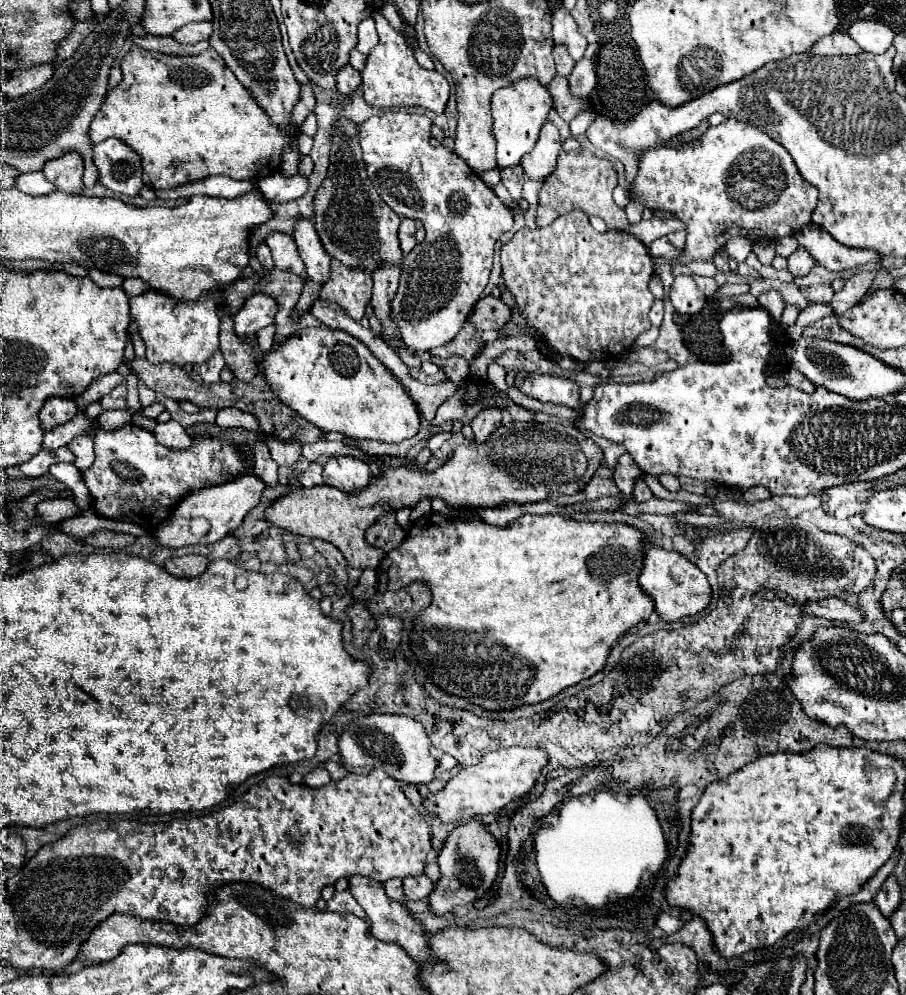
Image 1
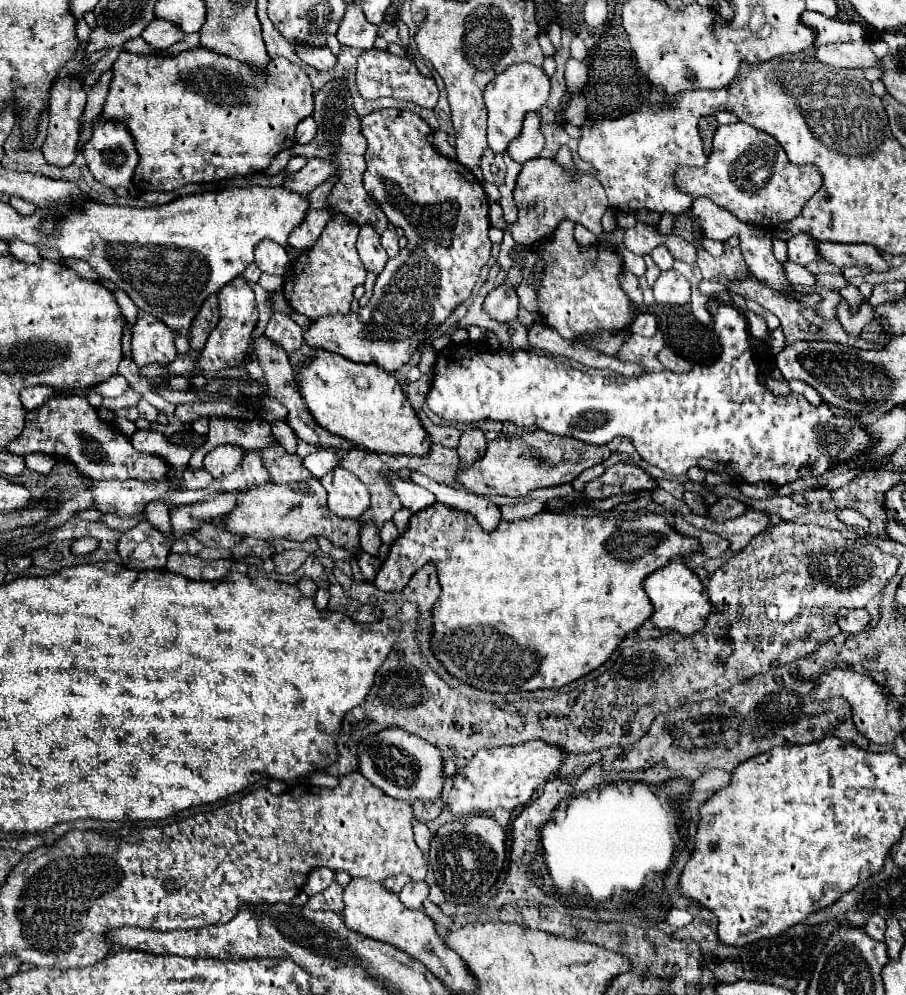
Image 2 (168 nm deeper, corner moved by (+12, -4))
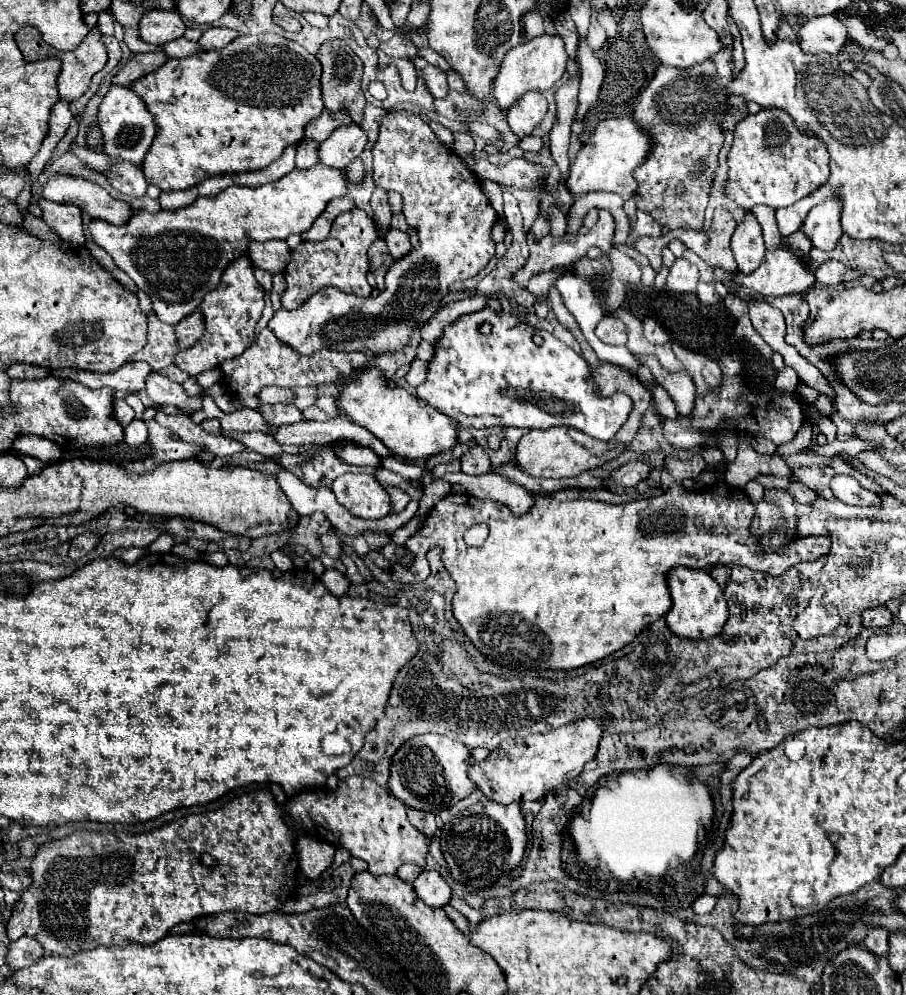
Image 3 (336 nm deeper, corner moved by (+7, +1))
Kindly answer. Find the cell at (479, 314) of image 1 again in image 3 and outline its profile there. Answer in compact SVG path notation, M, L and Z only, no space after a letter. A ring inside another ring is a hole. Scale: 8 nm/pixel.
M599 211L599 221L593 229L587 229L587 227L581 227L579 233L575 237L551 237L551 235L545 235L541 241L533 241L529 239L529 245L531 245L531 255L527 259L527 263L513 273L513 281L525 289L529 279L541 271L549 271L557 265L573 265L579 257L583 257L587 253L587 249L591 245L597 245L603 249L603 253L609 253L613 247L611 247L611 239L613 239L613 231L615 231L615 223L613 223L613 217L609 211Z

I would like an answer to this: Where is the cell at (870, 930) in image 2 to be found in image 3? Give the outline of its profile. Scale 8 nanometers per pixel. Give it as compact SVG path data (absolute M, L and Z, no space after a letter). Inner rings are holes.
M875 927L873 931L869 931L869 935L865 937L863 943L865 943L865 947L867 947L869 951L873 951L875 955L887 955L887 951L889 951L887 937L889 937L889 933L885 933L883 927Z

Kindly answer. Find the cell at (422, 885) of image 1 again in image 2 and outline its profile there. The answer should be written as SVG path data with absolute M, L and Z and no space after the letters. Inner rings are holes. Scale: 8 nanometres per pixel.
M408 882L398 896L406 908L420 910L424 900L428 898L428 892L430 892L430 888L426 882Z

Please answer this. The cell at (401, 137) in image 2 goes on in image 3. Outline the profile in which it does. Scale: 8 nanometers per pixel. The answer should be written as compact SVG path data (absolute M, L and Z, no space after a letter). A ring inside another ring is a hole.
M385 111L383 119L379 121L379 137L373 145L373 181L377 187L385 187L385 191L395 191L403 197L403 215L409 227L417 231L419 247L411 249L409 255L389 267L385 275L385 291L381 291L375 299L357 299L353 295L345 295L341 299L341 291L335 287L325 287L293 311L283 307L275 311L273 319L269 321L269 329L303 355L311 355L313 351L321 349L347 353L367 351L373 357L403 353L411 343L413 331L417 331L421 323L427 323L435 315L437 307L441 307L449 287L457 281L475 277L481 269L485 269L489 259L495 257L495 241L491 237L491 227L497 221L495 209L491 207L467 163L455 151L443 147L429 123L425 123L419 115L411 111Z

